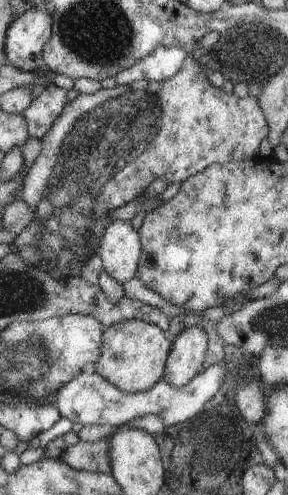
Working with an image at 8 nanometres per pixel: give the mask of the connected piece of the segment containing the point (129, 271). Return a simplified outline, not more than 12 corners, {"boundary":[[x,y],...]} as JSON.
{"boundary":[[112,221],[98,255],[122,285],[137,277],[141,237]]}

